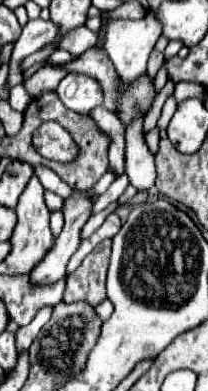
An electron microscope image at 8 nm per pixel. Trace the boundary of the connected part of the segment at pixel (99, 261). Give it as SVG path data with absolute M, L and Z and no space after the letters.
M104 239L92 253L86 255L82 265L68 275L62 301L88 301L92 307L106 299L106 269L110 259L112 239Z

